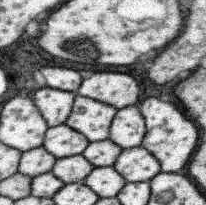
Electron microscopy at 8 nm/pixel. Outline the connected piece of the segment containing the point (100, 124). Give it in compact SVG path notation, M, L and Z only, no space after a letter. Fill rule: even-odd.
M77 94L65 124L85 135L89 142L102 141L109 137L116 112L117 109L111 105Z

